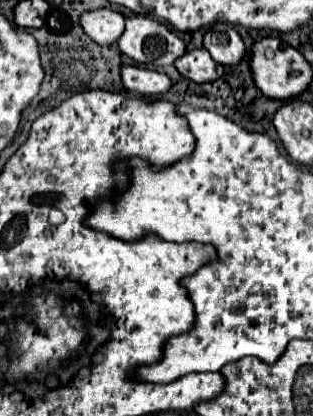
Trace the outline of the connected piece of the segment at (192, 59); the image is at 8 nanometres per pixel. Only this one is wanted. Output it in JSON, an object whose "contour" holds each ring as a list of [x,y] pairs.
{"contour":[[[205,49],[187,51],[183,57],[179,57],[175,61],[175,67],[183,77],[187,77],[195,83],[211,83],[211,81],[217,81],[219,77],[223,77],[223,73],[225,73],[223,65],[213,61],[213,57],[209,57],[209,53],[205,53]]]}

